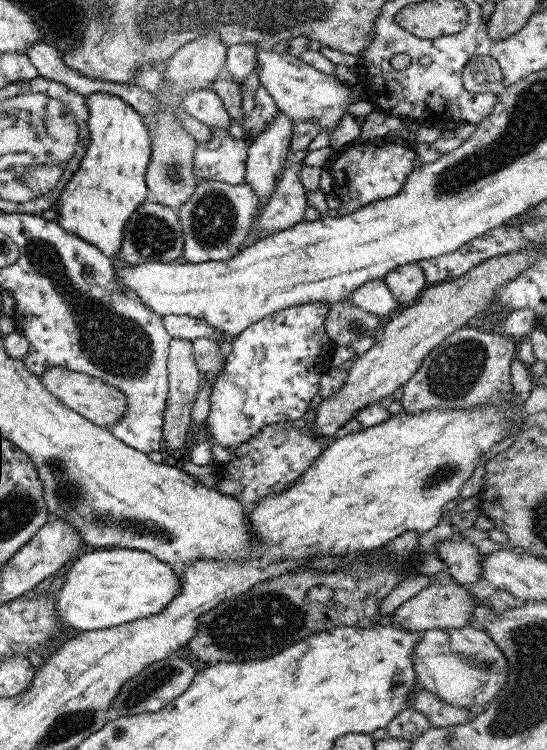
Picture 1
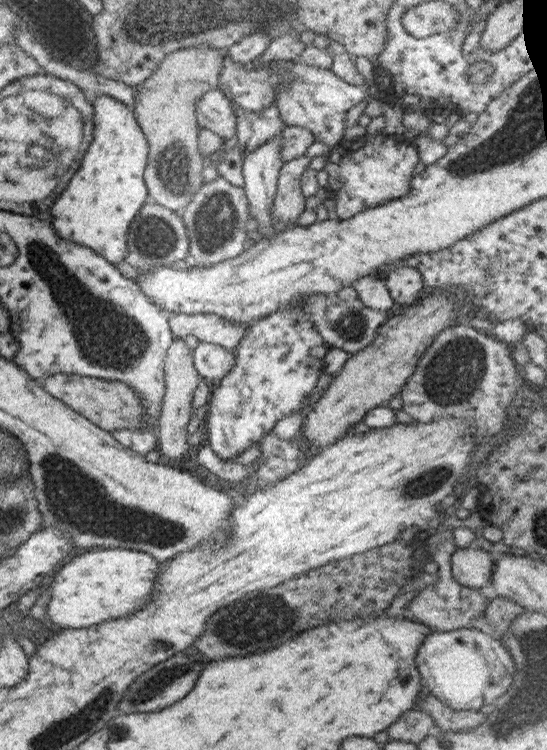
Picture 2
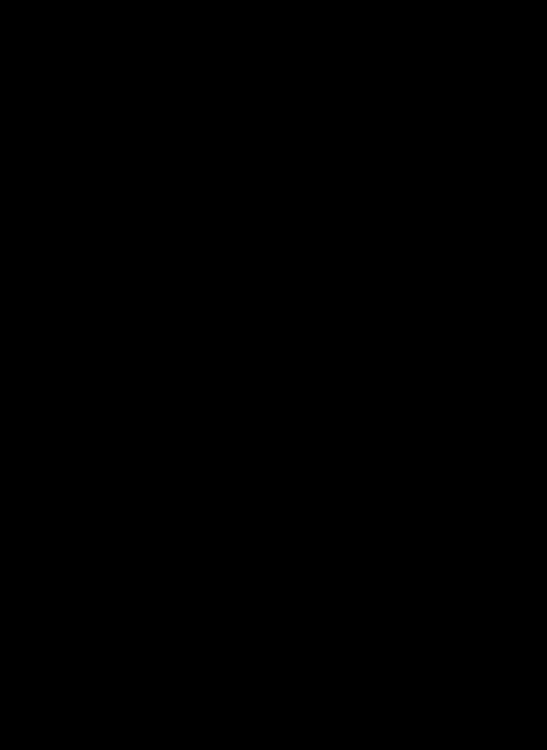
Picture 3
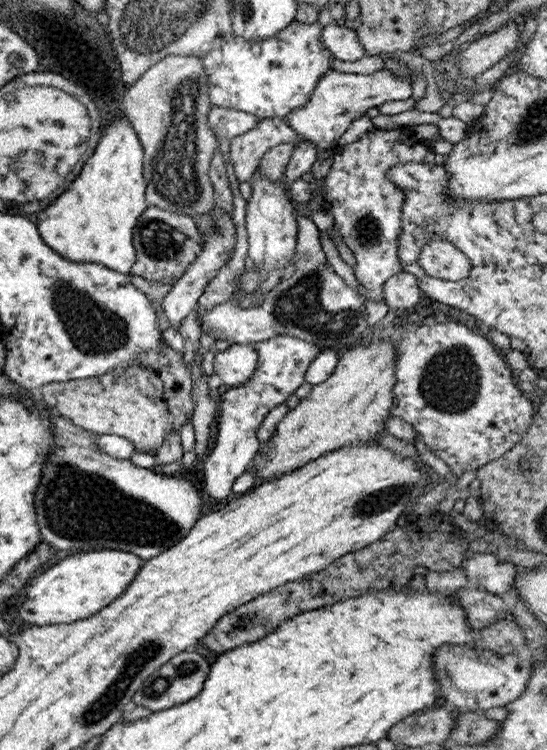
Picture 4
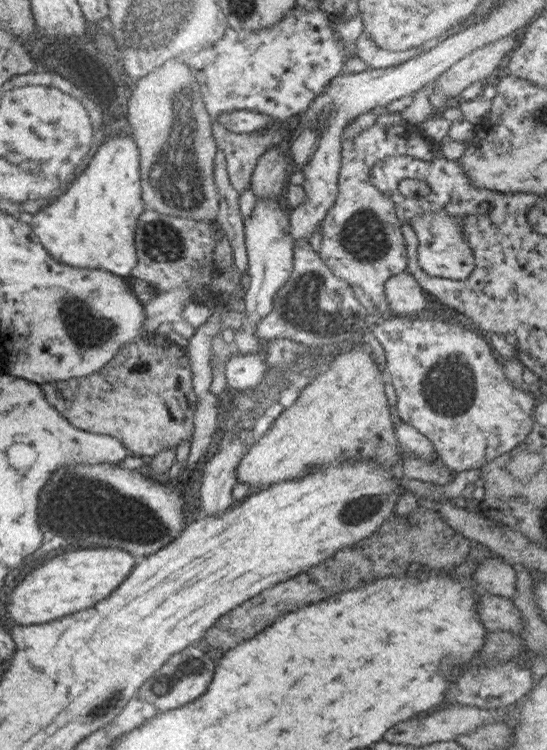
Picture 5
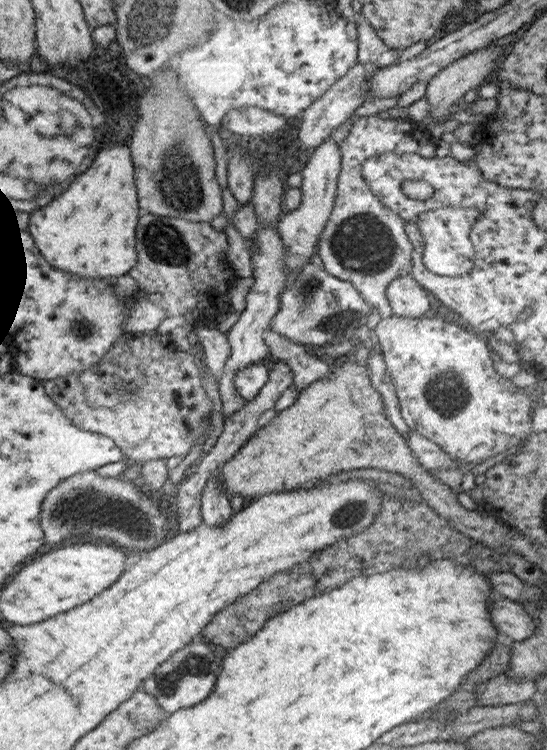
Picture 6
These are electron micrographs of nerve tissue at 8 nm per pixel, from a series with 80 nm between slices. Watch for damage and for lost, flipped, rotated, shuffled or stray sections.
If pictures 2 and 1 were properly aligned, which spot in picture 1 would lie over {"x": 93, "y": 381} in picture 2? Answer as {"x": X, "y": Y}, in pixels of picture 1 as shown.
{"x": 93, "y": 381}

